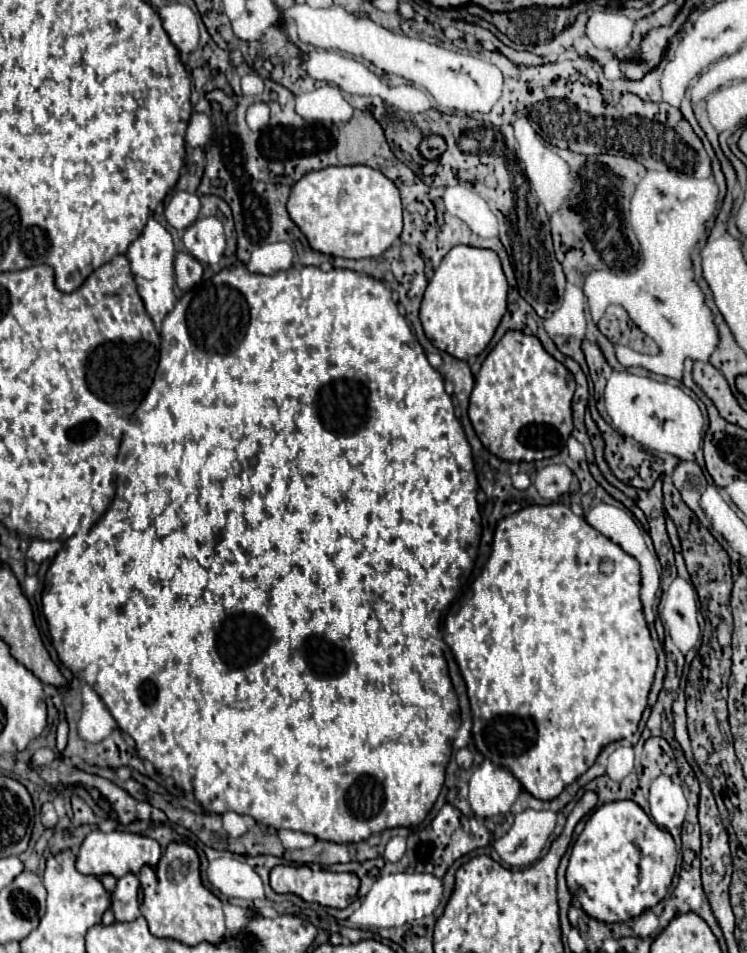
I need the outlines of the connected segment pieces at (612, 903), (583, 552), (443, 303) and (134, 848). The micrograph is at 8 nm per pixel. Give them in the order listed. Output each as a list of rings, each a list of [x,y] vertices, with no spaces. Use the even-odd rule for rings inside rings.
[[[610,802],[594,810],[572,846],[566,870],[568,890],[588,916],[602,922],[628,922],[666,896],[676,860],[670,832],[658,828],[636,802]]]
[[[566,504],[548,506],[526,506],[516,514],[500,520],[494,532],[492,554],[482,570],[482,574],[472,584],[472,596],[462,600],[456,615],[446,615],[444,620],[444,640],[452,648],[460,672],[468,686],[470,708],[472,708],[472,736],[478,752],[490,758],[502,768],[508,768],[524,786],[526,792],[540,800],[554,800],[568,784],[582,776],[598,758],[600,750],[622,738],[630,738],[640,722],[646,708],[646,698],[656,672],[656,650],[652,646],[650,630],[646,626],[640,602],[640,566],[636,558],[626,554],[618,544],[610,542],[604,534],[594,530],[582,516],[576,516]],[[602,560],[614,560],[614,572],[604,574],[600,570]]]
[[[454,246],[454,250],[442,258],[432,280],[428,282],[420,308],[424,332],[438,350],[452,354],[454,358],[468,360],[478,356],[490,344],[506,312],[506,294],[508,282],[494,250]]]
[[[92,830],[78,850],[76,866],[82,874],[94,874],[94,876],[112,874],[112,876],[120,878],[128,872],[138,874],[144,864],[156,866],[160,856],[162,856],[162,850],[160,850],[158,842],[148,838],[148,836],[132,834],[132,832],[126,832],[126,830],[114,830],[114,832],[108,832],[108,834],[100,832],[100,830]]]

